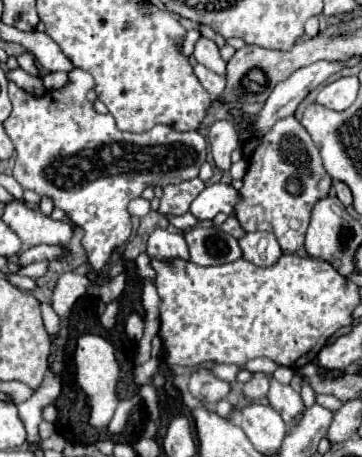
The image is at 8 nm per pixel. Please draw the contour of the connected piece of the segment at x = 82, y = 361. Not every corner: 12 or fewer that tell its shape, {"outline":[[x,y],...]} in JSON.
{"outline":[[78,340],[76,382],[90,424],[108,426],[118,406],[118,362],[108,340]]}

